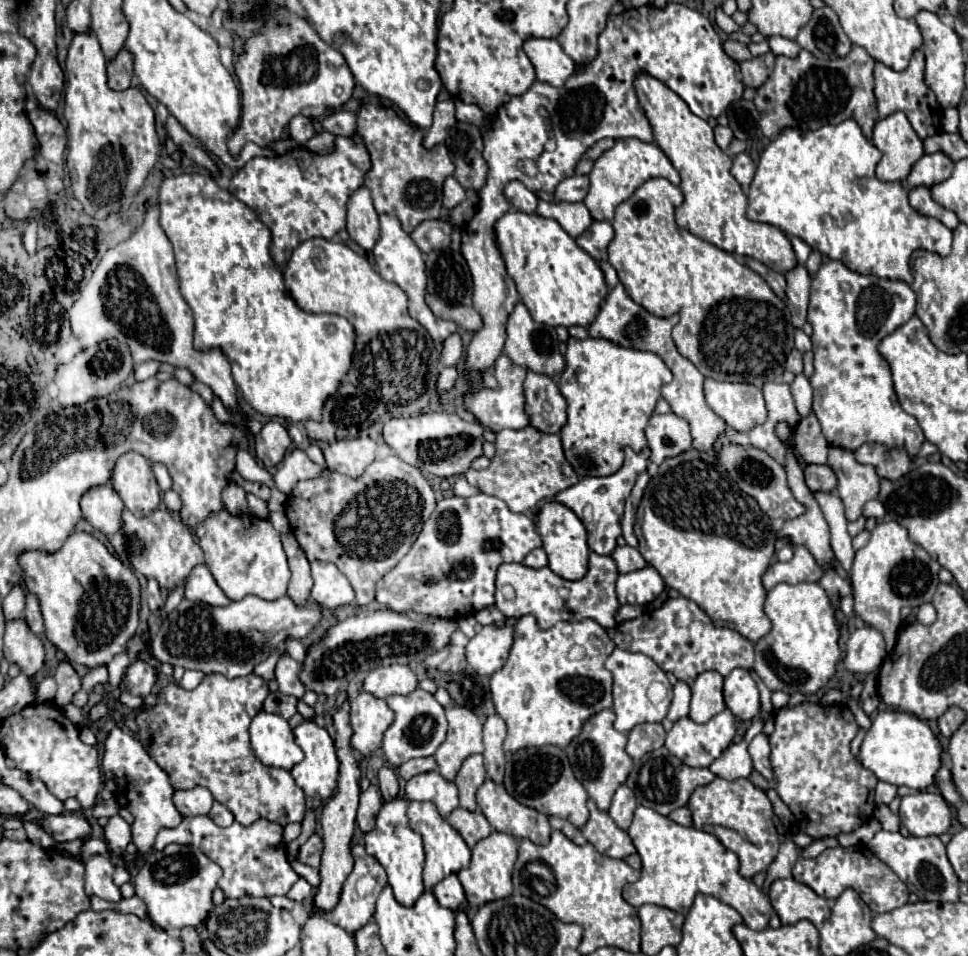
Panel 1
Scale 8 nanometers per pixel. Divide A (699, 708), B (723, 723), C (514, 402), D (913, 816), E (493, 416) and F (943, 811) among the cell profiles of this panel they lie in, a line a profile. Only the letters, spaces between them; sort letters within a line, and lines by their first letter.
A
B
C E
D F

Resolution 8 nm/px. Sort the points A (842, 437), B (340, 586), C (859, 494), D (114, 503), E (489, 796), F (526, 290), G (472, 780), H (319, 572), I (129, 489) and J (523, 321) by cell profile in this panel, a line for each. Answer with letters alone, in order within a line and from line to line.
A
B H
C
D
E
F
G
I
J

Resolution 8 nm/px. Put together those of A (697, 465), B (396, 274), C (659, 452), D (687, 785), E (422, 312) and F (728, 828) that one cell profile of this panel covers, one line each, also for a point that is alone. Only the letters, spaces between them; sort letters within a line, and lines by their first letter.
A
B E
C
D
F

